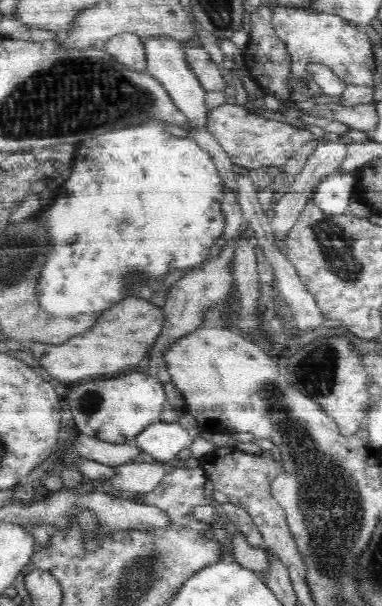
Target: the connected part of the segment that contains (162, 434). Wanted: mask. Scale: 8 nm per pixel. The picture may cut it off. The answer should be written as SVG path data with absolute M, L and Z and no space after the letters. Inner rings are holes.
M154 421L146 426L134 442L140 450L148 452L157 461L168 462L177 458L180 450L189 449L194 437L184 429L178 421L160 422Z

